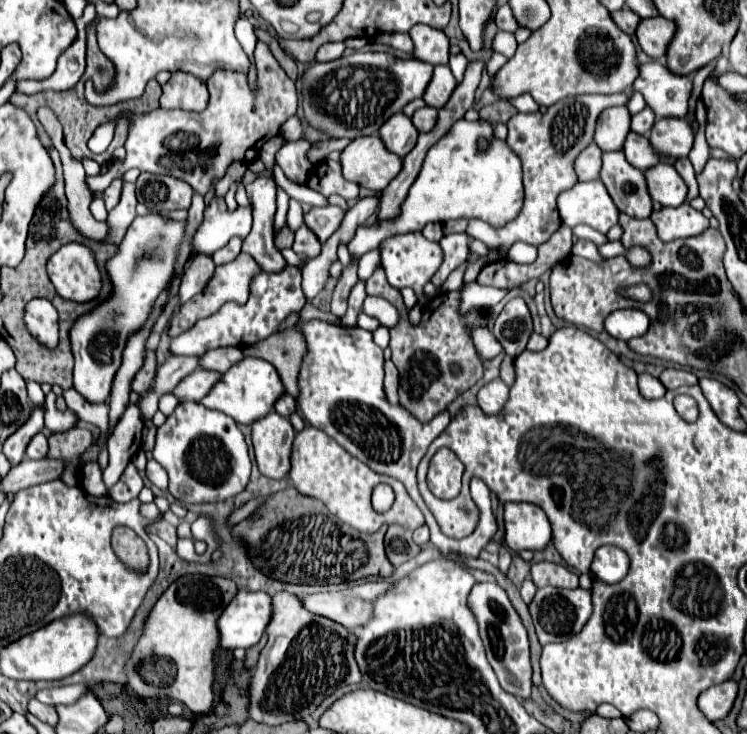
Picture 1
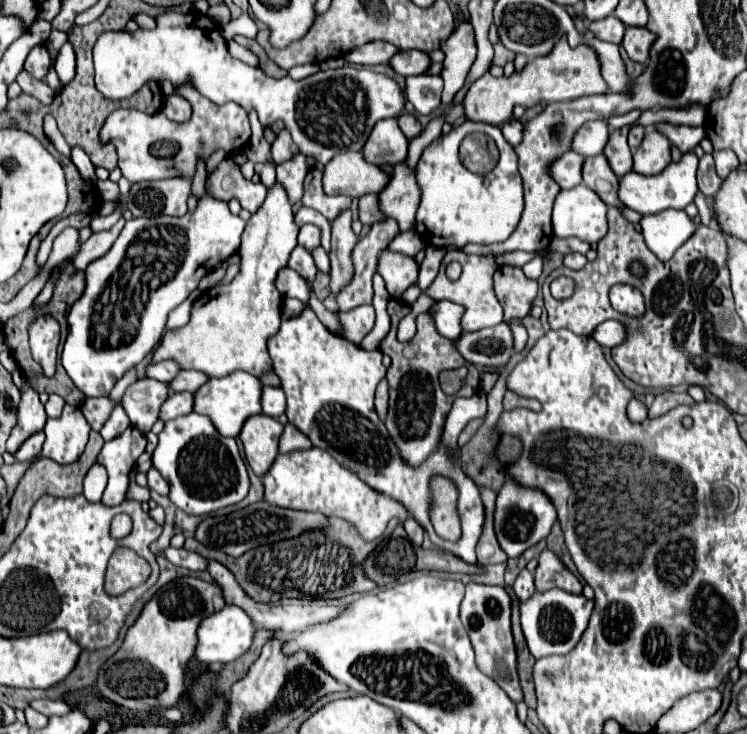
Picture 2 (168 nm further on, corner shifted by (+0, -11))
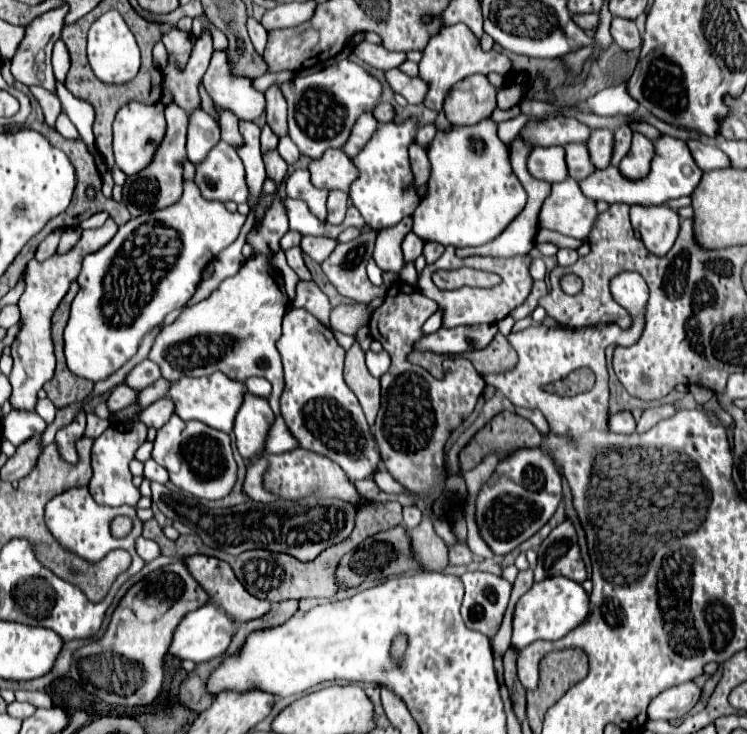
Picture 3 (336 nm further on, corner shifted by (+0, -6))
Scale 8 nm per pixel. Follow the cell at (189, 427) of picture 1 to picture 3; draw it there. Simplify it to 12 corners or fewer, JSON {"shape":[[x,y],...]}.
{"shape":[[172,415],[152,459],[176,487],[222,499],[236,483],[230,437]]}

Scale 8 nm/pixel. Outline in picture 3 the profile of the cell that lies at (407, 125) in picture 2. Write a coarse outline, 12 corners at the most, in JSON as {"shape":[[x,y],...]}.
{"shape":[[376,103],[372,115],[378,123],[394,119],[394,109],[388,103]]}

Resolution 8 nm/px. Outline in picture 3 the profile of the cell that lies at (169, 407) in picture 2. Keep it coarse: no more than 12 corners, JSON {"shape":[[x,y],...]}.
{"shape":[[170,399],[146,407],[138,419],[160,429],[172,415]]}

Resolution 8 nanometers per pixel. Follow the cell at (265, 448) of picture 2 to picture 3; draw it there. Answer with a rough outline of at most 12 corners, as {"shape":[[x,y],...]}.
{"shape":[[244,393],[234,421],[244,459],[264,451],[274,413],[266,399]]}

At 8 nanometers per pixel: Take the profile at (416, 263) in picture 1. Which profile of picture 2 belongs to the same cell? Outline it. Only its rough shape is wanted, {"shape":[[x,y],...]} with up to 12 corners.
{"shape":[[384,250],[378,274],[392,298],[418,282],[420,264]]}

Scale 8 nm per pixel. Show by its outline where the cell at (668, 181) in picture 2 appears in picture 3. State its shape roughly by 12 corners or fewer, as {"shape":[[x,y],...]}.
{"shape":[[660,135],[646,179],[616,167],[580,181],[588,199],[662,205],[702,179],[686,141]]}

